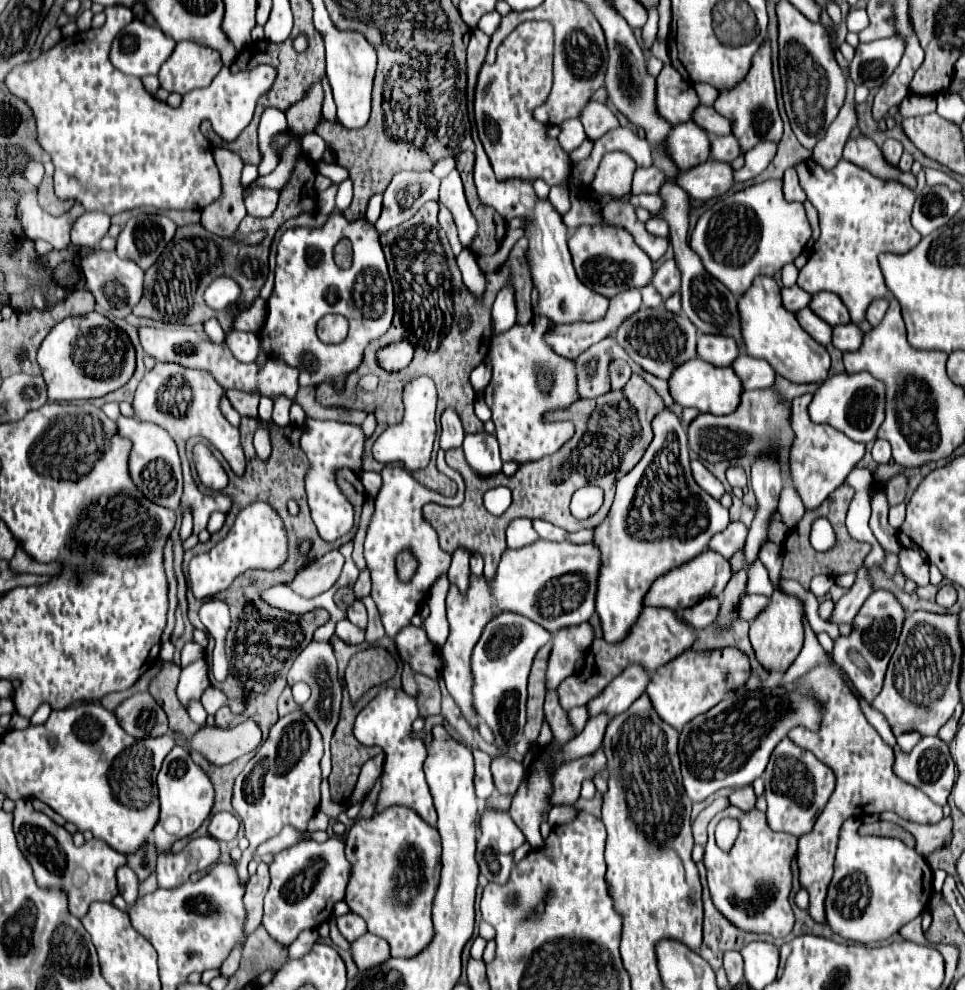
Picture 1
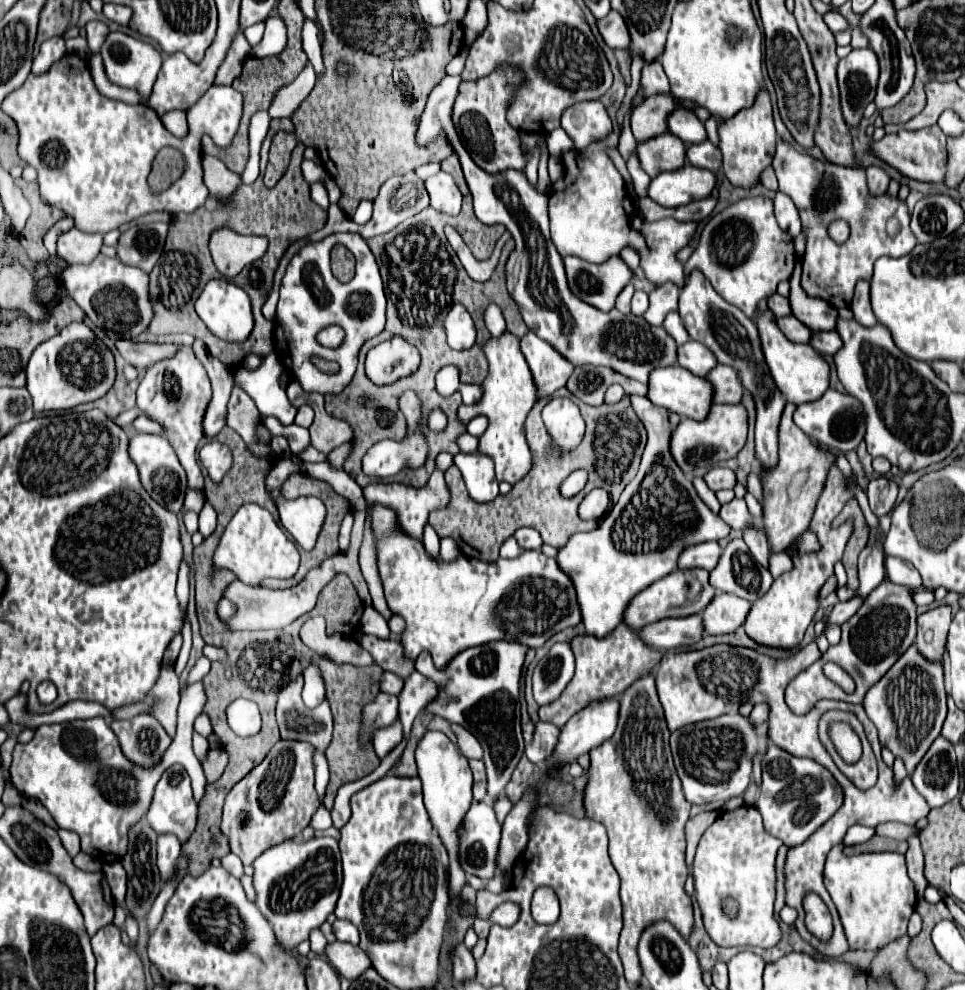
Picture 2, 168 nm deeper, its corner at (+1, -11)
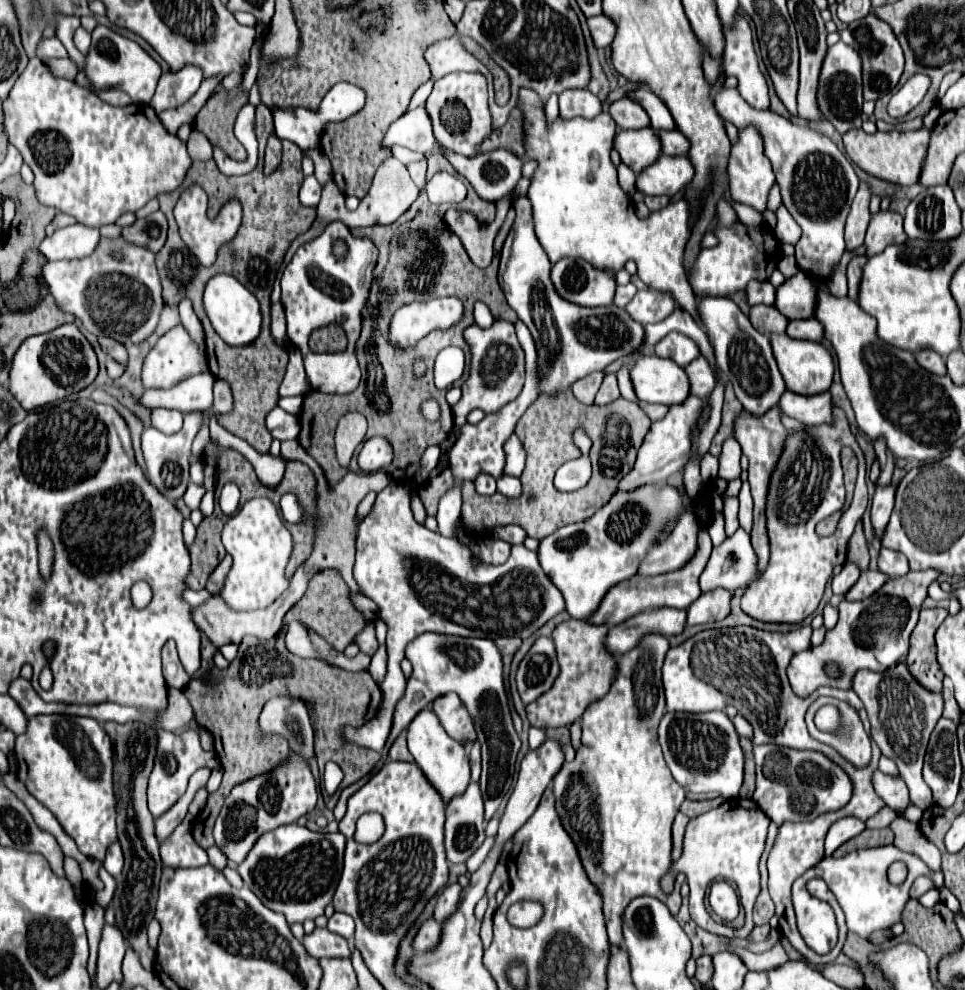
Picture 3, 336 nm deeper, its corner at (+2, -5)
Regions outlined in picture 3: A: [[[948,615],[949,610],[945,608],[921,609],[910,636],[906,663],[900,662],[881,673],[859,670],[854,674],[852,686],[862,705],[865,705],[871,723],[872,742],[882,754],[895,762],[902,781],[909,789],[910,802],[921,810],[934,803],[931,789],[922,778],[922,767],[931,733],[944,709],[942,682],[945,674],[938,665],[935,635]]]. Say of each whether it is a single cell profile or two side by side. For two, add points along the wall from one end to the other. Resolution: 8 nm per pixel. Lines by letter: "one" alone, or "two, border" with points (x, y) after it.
A: two, border (906, 663), (909, 672), (922, 685), (935, 691), (941, 691)

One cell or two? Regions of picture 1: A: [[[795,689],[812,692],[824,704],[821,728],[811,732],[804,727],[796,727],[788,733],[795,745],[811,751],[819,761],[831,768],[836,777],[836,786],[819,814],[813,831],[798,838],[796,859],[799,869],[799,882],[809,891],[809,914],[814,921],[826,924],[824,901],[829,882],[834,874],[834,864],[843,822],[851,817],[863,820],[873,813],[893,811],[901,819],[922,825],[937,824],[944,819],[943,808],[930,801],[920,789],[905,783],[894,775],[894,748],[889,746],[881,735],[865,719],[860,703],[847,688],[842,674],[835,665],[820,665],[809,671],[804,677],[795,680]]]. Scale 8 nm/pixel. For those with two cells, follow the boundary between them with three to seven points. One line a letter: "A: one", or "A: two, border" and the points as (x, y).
A: one

